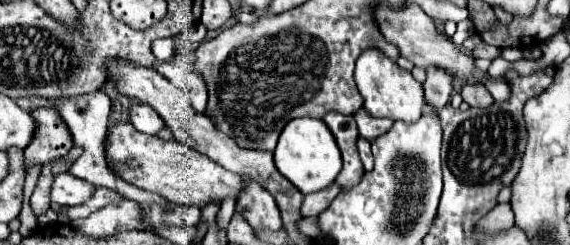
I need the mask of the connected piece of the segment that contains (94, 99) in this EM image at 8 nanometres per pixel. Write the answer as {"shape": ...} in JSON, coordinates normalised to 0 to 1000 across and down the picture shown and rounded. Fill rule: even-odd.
{"shape":[[[170,367],[167,384],[156,384],[156,392],[139,392],[139,400],[107,400],[107,408],[93,408],[104,424],[104,465],[118,490],[118,514],[125,531],[125,555],[128,555],[128,580],[132,596],[146,596],[146,629],[142,645],[125,678],[125,710],[142,727],[142,735],[153,735],[160,743],[163,759],[181,759],[181,767],[191,767],[226,816],[240,816],[244,833],[279,833],[279,841],[296,841],[296,824],[275,792],[265,792],[265,784],[254,784],[212,727],[205,727],[191,686],[188,686],[188,653],[184,653],[184,596],[181,596],[181,571],[184,571],[184,547],[188,547],[188,506],[191,506],[191,457],[195,457],[195,408],[184,392],[181,367]]]}

